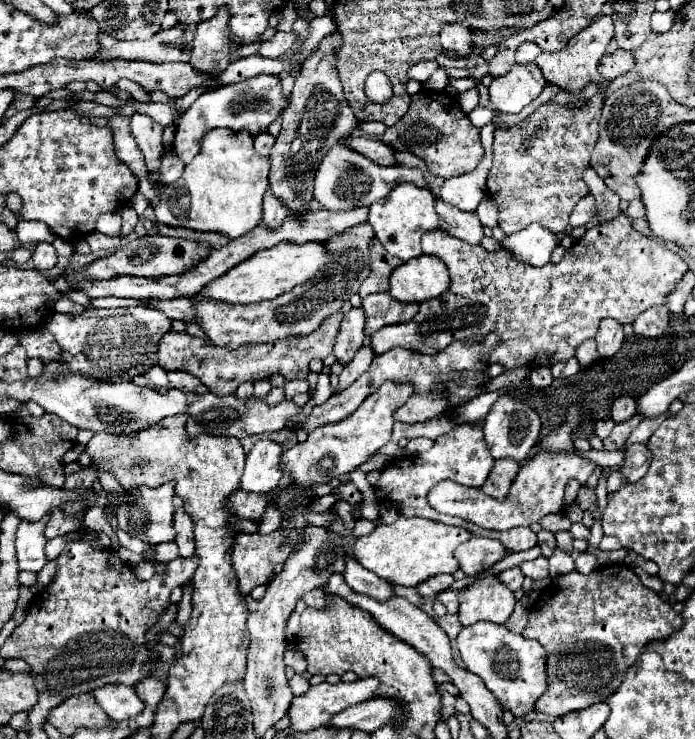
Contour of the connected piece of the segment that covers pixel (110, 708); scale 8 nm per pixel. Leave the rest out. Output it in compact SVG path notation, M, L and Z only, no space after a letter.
M108 684L104 688L98 688L94 692L96 700L104 708L108 716L114 716L114 720L124 722L128 718L134 718L144 710L144 702L138 698L134 686L126 684Z

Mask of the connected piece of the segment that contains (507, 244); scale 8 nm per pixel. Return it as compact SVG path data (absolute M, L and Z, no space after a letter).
M530 224L528 228L506 236L500 244L516 260L530 266L544 266L550 262L550 254L558 246L558 240L552 232L540 228L540 224Z

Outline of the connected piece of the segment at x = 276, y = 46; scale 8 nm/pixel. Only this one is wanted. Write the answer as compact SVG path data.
M276 32L268 42L262 42L258 54L264 58L282 58L286 52L290 54L300 46L300 40L294 34L288 34L288 38L280 32Z

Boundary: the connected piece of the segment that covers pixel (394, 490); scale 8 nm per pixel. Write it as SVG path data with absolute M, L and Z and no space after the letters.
M460 424L456 426L452 432L440 436L436 440L436 444L426 452L426 454L416 454L416 456L402 456L392 460L380 474L380 480L374 486L374 494L380 502L392 502L394 506L398 506L400 514L406 518L412 516L420 516L420 518L428 518L428 520L436 520L436 522L444 522L444 524L452 524L452 526L460 526L472 534L478 536L490 536L496 538L504 544L506 552L522 552L528 548L536 546L536 534L526 528L526 532L488 532L482 528L476 528L476 524L468 524L466 520L454 518L454 516L440 516L440 512L432 512L426 494L428 488L432 488L432 484L438 484L442 480L454 480L458 484L464 486L474 486L474 488L482 488L482 484L486 482L490 470L494 466L492 456L488 456L488 448L484 448L484 436L480 436L480 426L474 424Z

